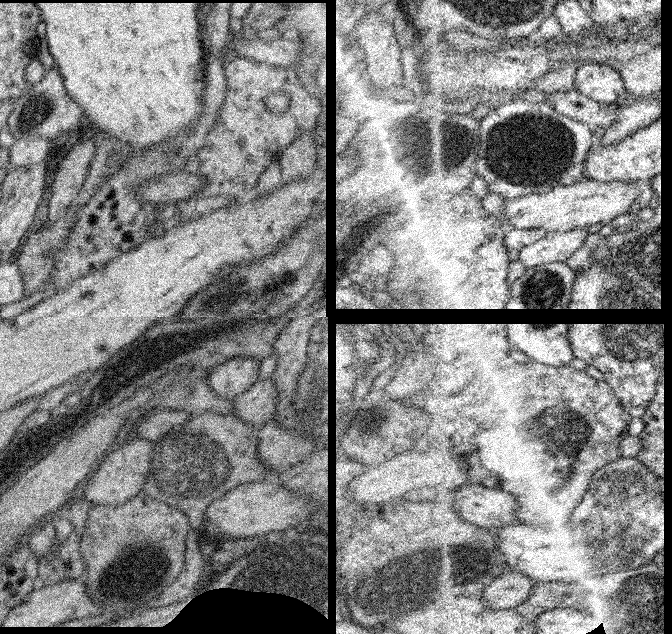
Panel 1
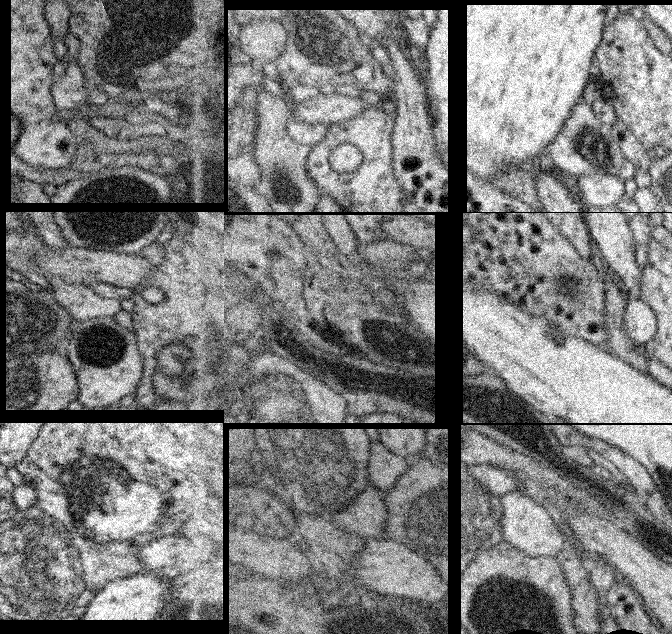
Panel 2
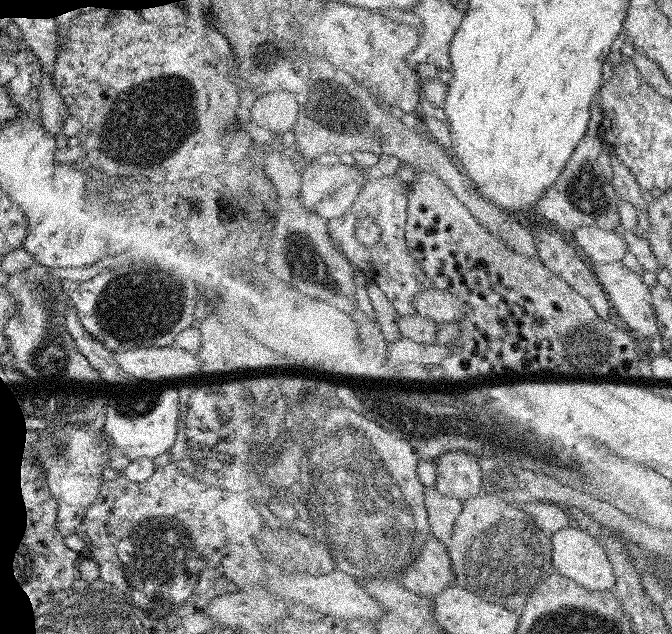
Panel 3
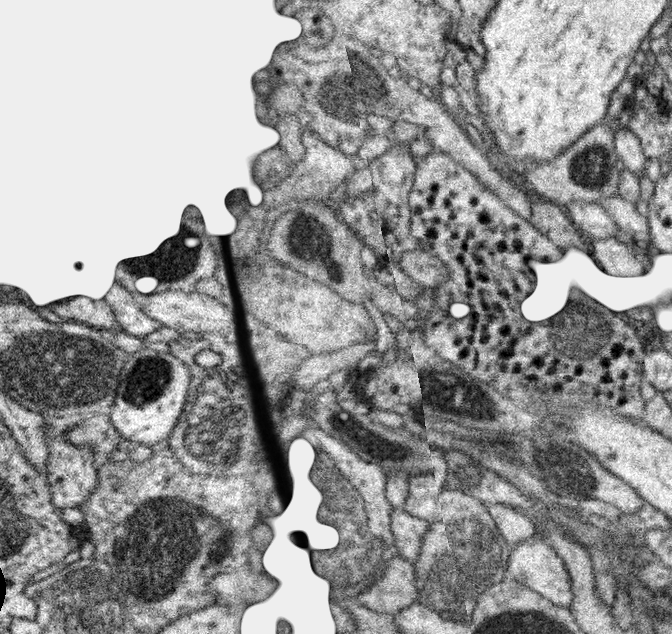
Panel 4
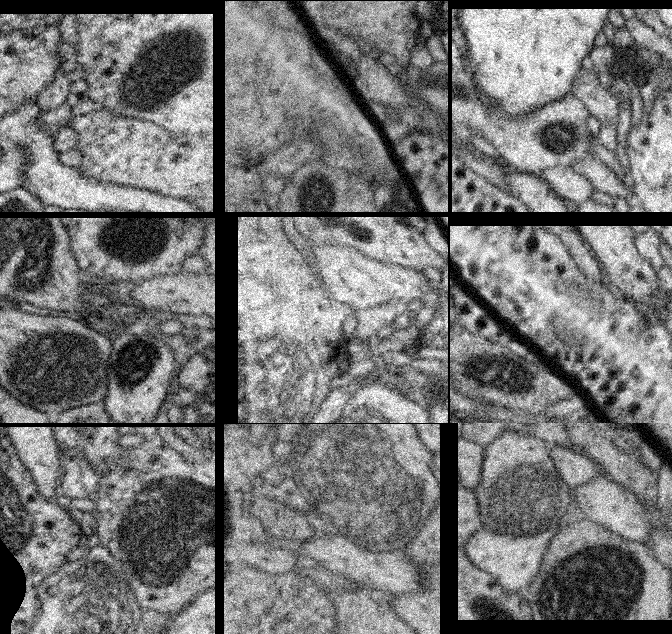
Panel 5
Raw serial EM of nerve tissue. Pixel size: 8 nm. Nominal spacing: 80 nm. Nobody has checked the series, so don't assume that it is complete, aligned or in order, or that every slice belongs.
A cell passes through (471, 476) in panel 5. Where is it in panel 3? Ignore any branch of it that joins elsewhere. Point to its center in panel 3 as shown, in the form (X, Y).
(444, 512)

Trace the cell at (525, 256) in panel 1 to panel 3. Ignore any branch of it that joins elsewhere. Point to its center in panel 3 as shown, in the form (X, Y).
(37, 336)

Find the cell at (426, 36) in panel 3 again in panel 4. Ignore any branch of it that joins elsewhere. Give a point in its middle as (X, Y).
(476, 6)

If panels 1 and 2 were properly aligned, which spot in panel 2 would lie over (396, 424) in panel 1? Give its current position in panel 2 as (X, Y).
(246, 497)

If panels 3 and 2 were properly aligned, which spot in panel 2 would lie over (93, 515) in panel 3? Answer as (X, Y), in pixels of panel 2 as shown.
(43, 450)

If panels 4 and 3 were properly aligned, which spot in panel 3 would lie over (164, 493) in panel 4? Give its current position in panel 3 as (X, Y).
(168, 511)

